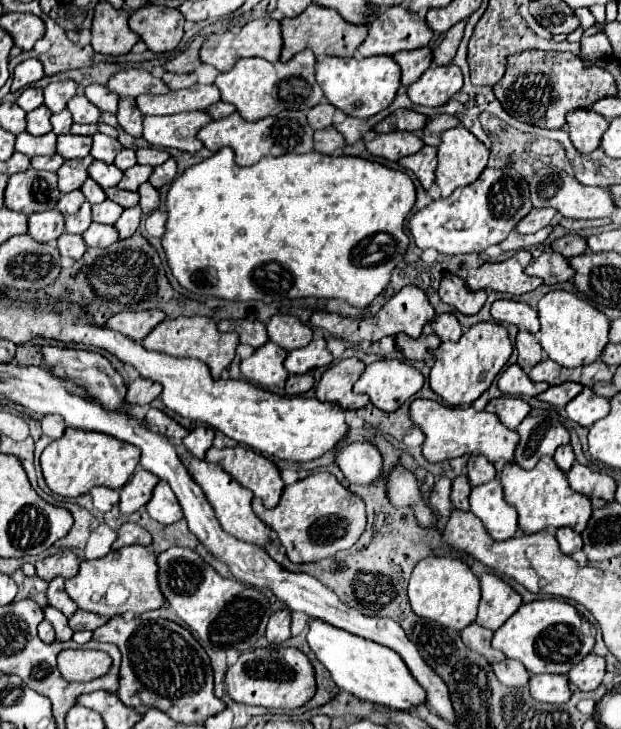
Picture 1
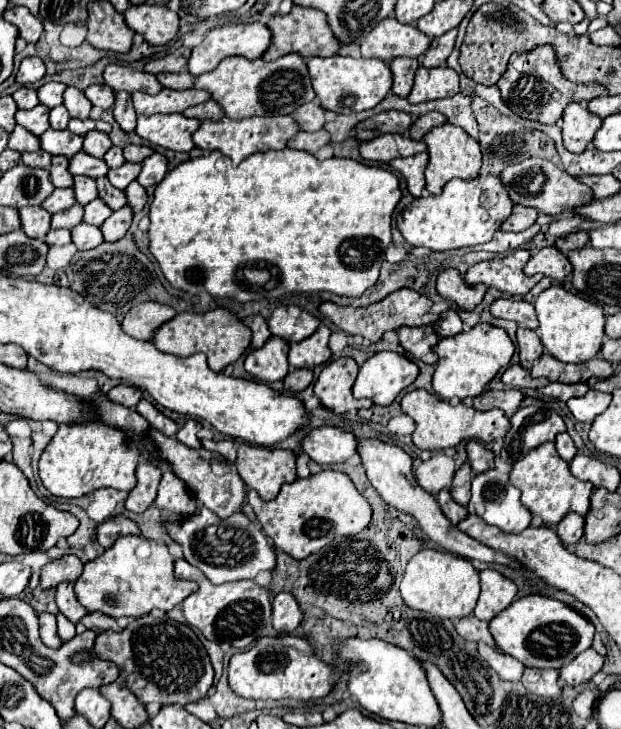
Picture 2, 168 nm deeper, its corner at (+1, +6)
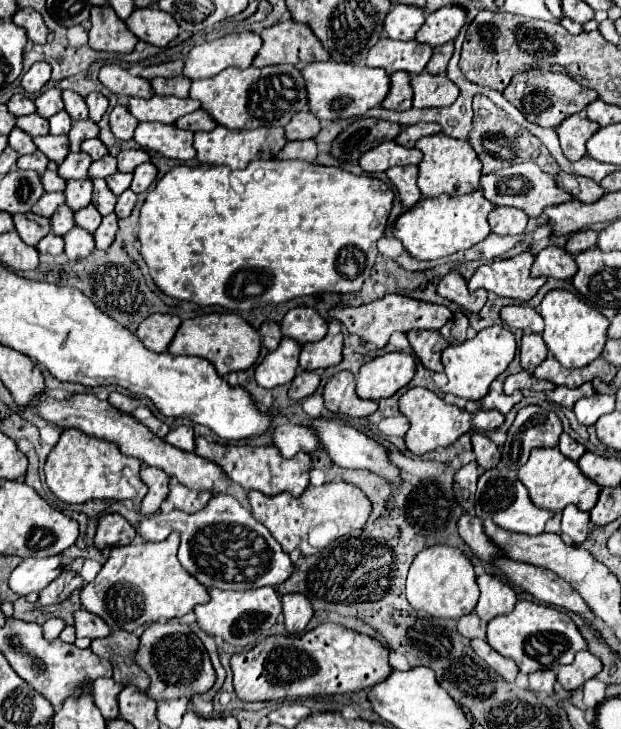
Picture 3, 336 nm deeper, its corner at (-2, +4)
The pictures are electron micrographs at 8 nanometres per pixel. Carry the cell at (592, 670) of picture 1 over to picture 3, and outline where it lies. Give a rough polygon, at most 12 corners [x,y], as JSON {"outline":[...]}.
{"outline":[[589,650],[575,654],[569,666],[557,670],[565,690],[581,688],[603,670]]}

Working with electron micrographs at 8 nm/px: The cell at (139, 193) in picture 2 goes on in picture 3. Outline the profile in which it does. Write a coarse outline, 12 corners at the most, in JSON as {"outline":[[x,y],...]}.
{"outline":[[125,190],[117,200],[115,214],[127,218],[137,204],[137,194]]}

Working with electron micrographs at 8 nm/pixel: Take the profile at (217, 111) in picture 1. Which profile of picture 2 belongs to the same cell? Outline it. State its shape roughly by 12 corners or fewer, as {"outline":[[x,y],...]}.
{"outline":[[208,100],[182,112],[186,118],[220,120],[224,110]]}

